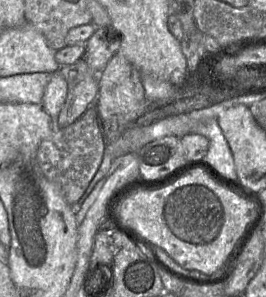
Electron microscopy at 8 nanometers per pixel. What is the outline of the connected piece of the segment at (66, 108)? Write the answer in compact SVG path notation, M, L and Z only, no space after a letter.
M83 58L74 64L60 66L58 72L66 79L68 91L57 117L56 128L65 128L77 121L95 103L101 72L93 71Z

